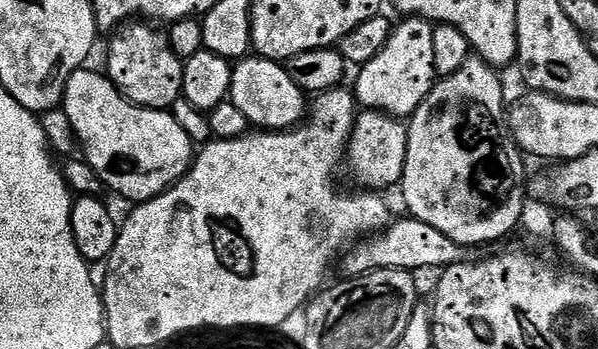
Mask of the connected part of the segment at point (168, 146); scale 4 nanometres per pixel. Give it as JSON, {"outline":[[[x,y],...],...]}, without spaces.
{"outline":[[[89,68],[76,70],[68,79],[61,104],[73,123],[82,156],[108,190],[130,203],[161,196],[191,170],[196,146],[177,124],[174,112],[134,105],[110,77]]]}

